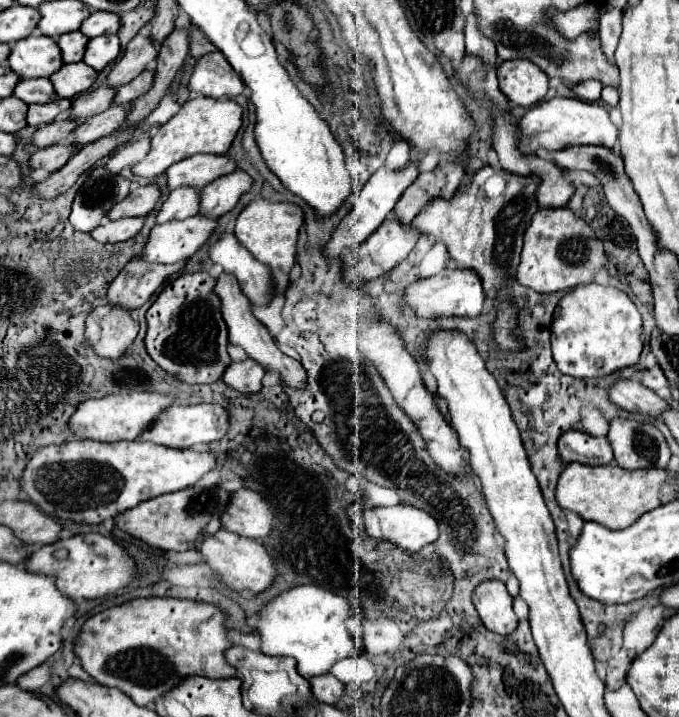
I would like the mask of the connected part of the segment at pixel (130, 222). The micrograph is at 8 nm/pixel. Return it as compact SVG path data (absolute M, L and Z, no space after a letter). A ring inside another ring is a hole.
M120 219L120 221L104 221L96 229L90 231L92 239L98 243L120 243L134 237L144 225L144 219Z

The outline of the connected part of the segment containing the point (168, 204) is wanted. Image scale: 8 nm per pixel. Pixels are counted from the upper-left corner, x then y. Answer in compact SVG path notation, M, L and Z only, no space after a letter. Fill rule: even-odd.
M184 187L178 191L172 191L168 199L162 203L162 209L156 215L156 225L168 223L168 221L182 221L198 213L198 191Z

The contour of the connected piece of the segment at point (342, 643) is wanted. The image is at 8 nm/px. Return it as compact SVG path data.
M316 585L310 587L294 587L278 597L274 597L262 611L260 611L260 627L258 627L258 635L262 639L262 651L266 655L280 655L280 657L294 657L298 663L298 671L302 677L312 679L316 675L326 675L330 673L330 669L334 667L334 663L358 655L364 651L364 645L356 641L356 637L348 631L346 621L354 617L354 605L336 593L324 591Z

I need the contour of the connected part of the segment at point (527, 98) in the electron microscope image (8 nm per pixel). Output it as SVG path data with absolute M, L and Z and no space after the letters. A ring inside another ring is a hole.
M528 59L504 61L498 67L500 91L520 107L532 107L544 99L548 91L548 75Z

